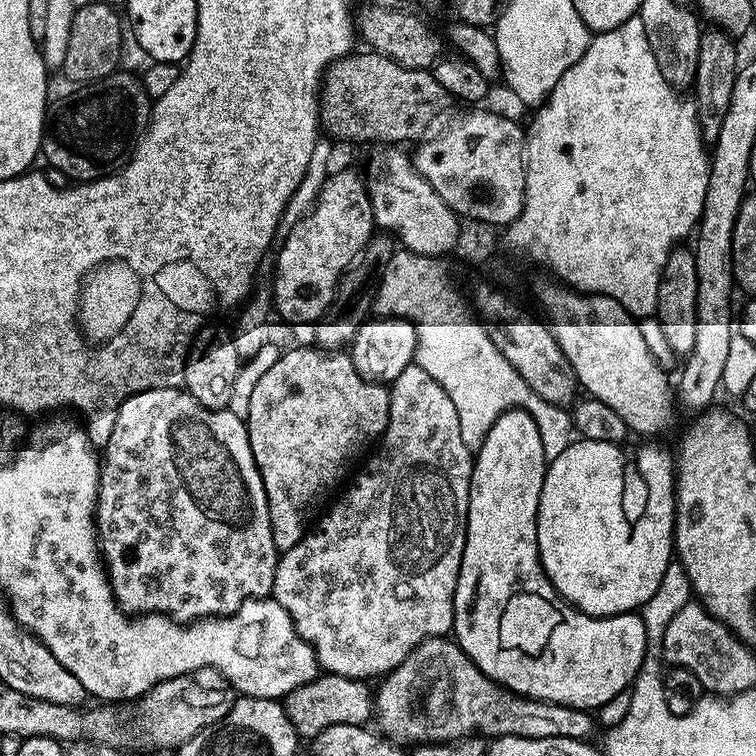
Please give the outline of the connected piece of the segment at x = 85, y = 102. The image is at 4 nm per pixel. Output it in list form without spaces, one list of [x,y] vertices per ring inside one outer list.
[[[125,70],[112,73],[107,78],[73,89],[72,93],[56,99],[45,112],[41,153],[54,169],[77,183],[99,180],[110,171],[123,168],[129,154],[135,148],[137,139],[143,136],[151,116],[152,100],[144,88],[143,81]]]

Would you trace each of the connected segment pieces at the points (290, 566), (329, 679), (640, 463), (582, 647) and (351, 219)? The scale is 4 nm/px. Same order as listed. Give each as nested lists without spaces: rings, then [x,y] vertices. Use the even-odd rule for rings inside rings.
[[[415,362],[406,366],[406,370],[402,370],[402,374],[398,374],[398,378],[391,381],[390,418],[379,448],[367,461],[368,469],[347,485],[348,490],[337,500],[336,505],[325,516],[323,513],[315,521],[314,527],[305,532],[304,540],[298,542],[294,550],[288,550],[280,555],[271,597],[273,601],[278,602],[285,611],[283,613],[288,615],[294,624],[452,624],[454,590],[466,542],[474,452],[466,446],[466,442],[462,442],[462,430],[458,426],[458,410],[454,410],[450,394],[446,394],[446,390],[442,390],[442,386],[438,386],[438,382],[434,382],[434,378],[430,378],[430,374],[426,374],[426,370],[422,370],[422,366],[418,366]]]
[[[323,673],[292,691],[284,698],[283,706],[297,735],[301,739],[312,740],[334,724],[365,725],[374,708],[368,686],[363,680]]]
[[[583,438],[573,439],[572,445],[558,458],[554,458],[547,465],[544,481],[542,482],[542,494],[538,506],[538,518],[536,529],[538,530],[538,550],[540,551],[540,565],[544,568],[548,580],[556,588],[556,593],[561,599],[567,600],[569,604],[579,612],[590,616],[617,616],[623,612],[636,612],[643,609],[650,598],[654,598],[654,590],[662,586],[662,578],[668,568],[674,564],[674,541],[676,522],[676,489],[677,473],[674,471],[673,453],[659,448],[656,444],[636,444],[628,448],[624,444],[614,442],[594,442]]]
[[[644,621],[641,624],[457,624],[453,628],[452,636],[463,652],[479,666],[483,673],[513,695],[540,701],[544,699],[544,696],[548,696],[552,704],[580,708],[584,711],[597,710],[618,693],[627,691],[631,687],[628,676],[637,676],[647,659],[648,650],[648,631]]]
[[[333,171],[321,186],[311,211],[286,233],[288,237],[276,256],[274,312],[281,321],[311,324],[331,306],[341,276],[356,263],[374,235],[365,177],[356,172]]]

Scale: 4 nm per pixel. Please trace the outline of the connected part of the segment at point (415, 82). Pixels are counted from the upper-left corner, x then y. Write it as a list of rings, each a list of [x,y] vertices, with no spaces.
[[[363,51],[333,60],[324,71],[320,86],[321,129],[333,141],[353,140],[367,146],[400,146],[405,143],[403,140],[419,141],[425,135],[423,132],[447,110],[448,91],[431,71],[408,69],[376,51]]]

